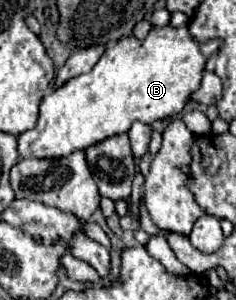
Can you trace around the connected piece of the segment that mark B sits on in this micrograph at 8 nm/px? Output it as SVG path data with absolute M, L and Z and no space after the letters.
M169 25L161 29L151 29L149 35L143 41L137 41L131 37L121 37L117 43L109 45L105 55L99 59L99 63L79 77L69 79L65 85L49 91L39 105L39 121L31 131L25 131L19 135L19 157L21 159L59 159L67 157L77 149L87 149L95 143L101 143L107 137L127 133L133 121L141 121L151 125L157 119L169 119L177 113L181 113L183 105L189 101L189 95L199 87L201 73L205 67L205 61L213 51L217 51L219 41L209 43L195 43L189 37L187 27L173 29Z

